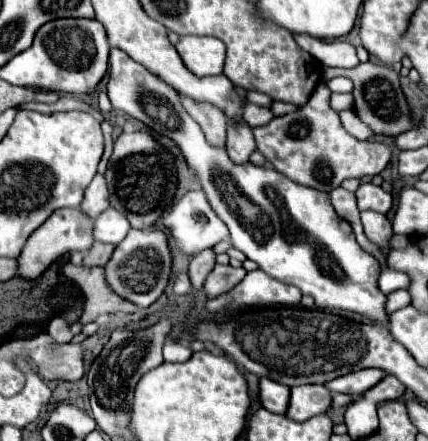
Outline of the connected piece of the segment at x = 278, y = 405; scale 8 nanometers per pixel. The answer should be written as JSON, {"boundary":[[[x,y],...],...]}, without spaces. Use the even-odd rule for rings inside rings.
{"boundary":[[[261,378],[261,404],[269,412],[285,414],[287,406],[289,406],[289,396],[291,396],[289,386],[273,382],[269,378]]]}

